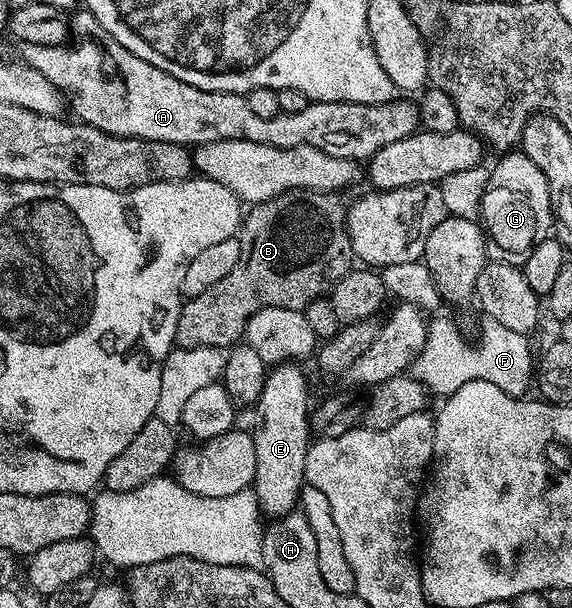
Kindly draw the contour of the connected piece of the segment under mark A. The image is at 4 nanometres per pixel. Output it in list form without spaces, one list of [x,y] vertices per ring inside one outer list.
[[[83,38],[76,46],[67,45],[27,46],[21,58],[24,63],[36,69],[41,76],[51,81],[56,89],[65,95],[69,110],[76,114],[74,117],[80,123],[87,123],[93,128],[107,134],[115,134],[119,138],[144,138],[158,142],[172,142],[186,148],[204,146],[209,142],[221,141],[225,138],[244,138],[247,141],[257,141],[259,144],[273,145],[281,149],[293,148],[297,145],[315,145],[329,156],[367,160],[367,150],[363,150],[363,146],[351,146],[351,142],[363,142],[359,134],[367,134],[367,130],[371,130],[371,142],[387,143],[387,110],[395,110],[395,114],[403,118],[399,126],[407,126],[407,122],[411,122],[412,103],[410,101],[403,106],[392,106],[390,102],[383,102],[383,110],[371,110],[371,126],[363,126],[363,122],[355,118],[355,110],[363,110],[363,104],[356,102],[311,102],[305,108],[301,108],[301,112],[292,114],[275,112],[272,113],[272,118],[267,118],[268,116],[263,114],[254,114],[242,94],[218,94],[212,90],[202,90],[199,94],[195,94],[197,88],[169,76],[169,72],[153,64],[142,62],[134,53],[127,54],[123,58],[123,78],[107,79],[107,54],[103,51],[101,43],[94,42],[91,38]]]

